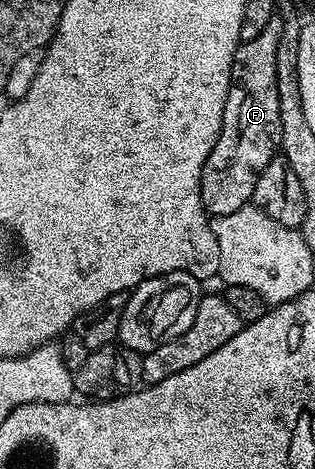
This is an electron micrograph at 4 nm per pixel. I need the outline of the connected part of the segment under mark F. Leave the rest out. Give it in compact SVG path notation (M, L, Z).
M280 17L267 20L267 28L255 36L255 40L247 40L237 47L231 68L229 95L223 108L223 124L219 132L219 140L215 140L215 148L211 148L211 156L207 156L207 164L203 164L201 177L201 203L205 213L210 216L227 216L231 212L239 212L239 208L250 205L255 192L255 184L273 158L278 157L281 148L281 125L279 124L279 88L275 84L275 51L279 49L279 32L283 32Z

